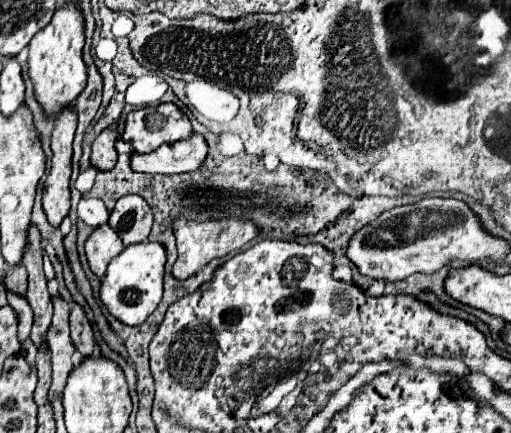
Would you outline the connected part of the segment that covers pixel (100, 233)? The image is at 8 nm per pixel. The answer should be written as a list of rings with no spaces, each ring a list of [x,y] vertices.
[[[102,224],[88,236],[84,250],[86,250],[90,270],[98,278],[102,278],[106,274],[108,262],[124,250],[124,244],[122,244],[120,236],[108,224]]]

